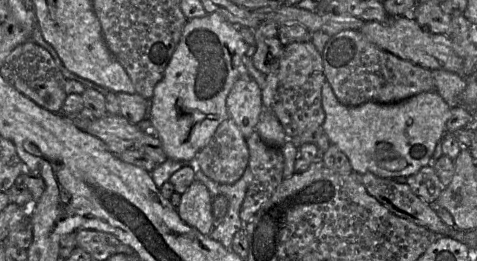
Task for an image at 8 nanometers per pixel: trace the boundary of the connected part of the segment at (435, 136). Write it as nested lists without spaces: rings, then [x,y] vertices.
[[[328,82],[322,86],[322,107],[325,111],[322,129],[332,144],[347,156],[354,172],[372,173],[383,178],[407,179],[421,168],[431,165],[436,147],[447,132],[447,122],[451,115],[451,107],[437,91],[423,92],[394,104],[371,101],[358,106],[347,106],[338,100]]]

